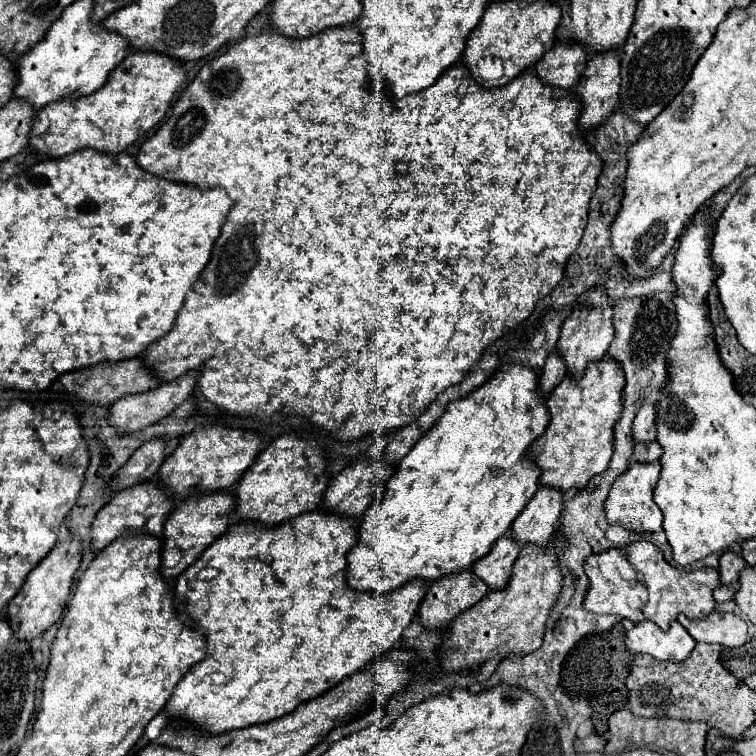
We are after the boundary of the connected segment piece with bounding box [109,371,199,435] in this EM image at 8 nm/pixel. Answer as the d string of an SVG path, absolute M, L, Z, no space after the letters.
M191 371L191 373L185 373L185 375L181 375L169 383L161 383L153 391L147 391L141 395L129 395L129 397L123 397L121 401L115 401L109 407L109 425L113 425L117 429L117 433L121 435L121 433L137 433L141 429L157 423L159 419L167 417L173 409L177 409L177 405L181 405L185 399L191 397L197 377L199 377L199 373Z

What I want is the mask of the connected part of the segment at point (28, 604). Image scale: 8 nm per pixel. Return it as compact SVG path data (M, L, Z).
M69 537L65 543L55 545L53 551L29 573L27 581L23 583L21 591L9 601L5 609L5 617L19 641L31 641L37 635L45 633L53 623L57 623L63 615L67 605L67 597L71 593L73 573L79 569L81 555L79 555L79 541Z

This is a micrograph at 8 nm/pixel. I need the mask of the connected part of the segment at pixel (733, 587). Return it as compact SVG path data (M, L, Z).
M735 581L735 583L731 583L731 585L719 585L719 587L713 591L713 597L715 597L715 601L717 601L717 603L731 601L731 599L733 599L733 595L737 593L737 589L739 589L739 583L737 583L737 581Z

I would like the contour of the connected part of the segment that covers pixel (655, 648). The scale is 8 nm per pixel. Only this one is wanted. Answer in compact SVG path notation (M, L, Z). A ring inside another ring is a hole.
M643 621L625 633L625 645L635 655L647 653L659 661L677 663L683 661L687 655L691 655L695 639L677 621L671 623L669 631L661 631L651 621Z

